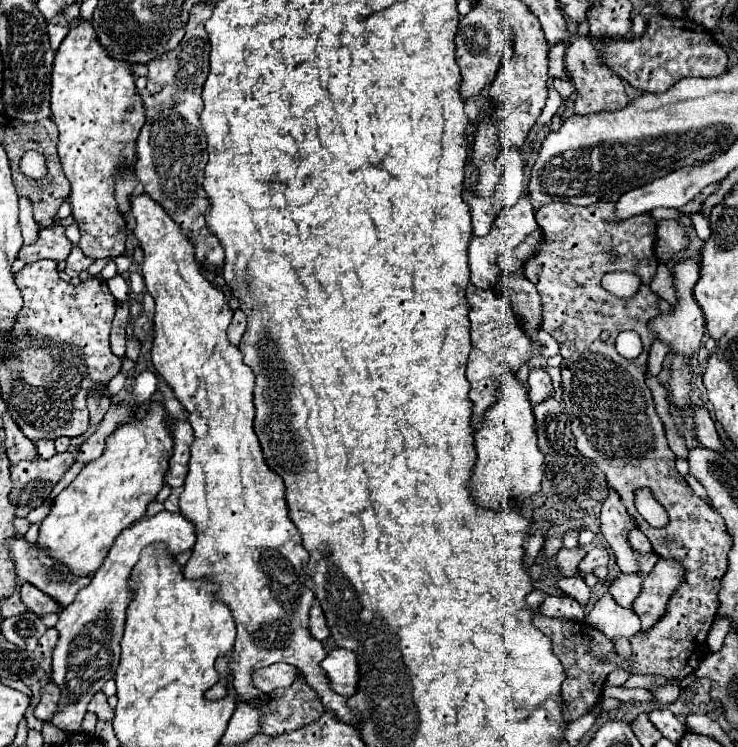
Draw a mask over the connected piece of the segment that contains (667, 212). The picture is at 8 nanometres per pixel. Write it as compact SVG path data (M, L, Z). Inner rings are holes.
M656 208L656 210L652 210L652 212L650 212L650 216L652 216L656 222L660 222L660 220L670 220L670 218L678 220L680 212L678 212L678 210L674 210L674 208Z

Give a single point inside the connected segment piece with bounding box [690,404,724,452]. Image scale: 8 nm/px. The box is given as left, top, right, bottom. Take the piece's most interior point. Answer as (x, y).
(705, 432)

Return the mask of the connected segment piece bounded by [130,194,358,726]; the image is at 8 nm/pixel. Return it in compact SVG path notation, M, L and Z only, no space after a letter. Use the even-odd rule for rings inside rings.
M146 194L130 198L130 204L136 220L134 236L140 240L144 250L142 276L146 280L146 290L156 302L152 364L174 392L176 400L186 408L188 422L194 430L188 475L184 492L180 494L180 514L194 522L196 544L192 548L192 558L184 566L184 574L186 578L212 578L216 584L220 584L218 598L226 602L236 620L236 640L232 660L228 664L236 698L238 702L256 700L260 694L252 684L252 672L274 662L286 662L296 666L306 684L322 698L326 712L334 714L340 722L356 726L358 718L354 710L348 708L348 698L330 688L330 680L320 668L326 650L322 642L314 640L308 630L308 612L314 602L314 592L306 588L306 574L302 570L302 564L308 562L308 554L296 526L288 518L284 482L266 466L260 442L254 434L254 374L242 362L242 352L228 340L226 328L230 324L232 310L228 308L224 294L204 278L194 258L192 242L182 234L180 226L168 218L166 210L154 204L154 200Z

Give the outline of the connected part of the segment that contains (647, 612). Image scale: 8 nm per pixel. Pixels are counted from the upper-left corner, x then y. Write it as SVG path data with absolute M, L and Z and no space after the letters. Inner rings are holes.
M658 560L654 570L644 578L640 594L632 602L632 610L642 620L644 630L662 618L664 606L678 584L682 584L682 566L674 560Z

